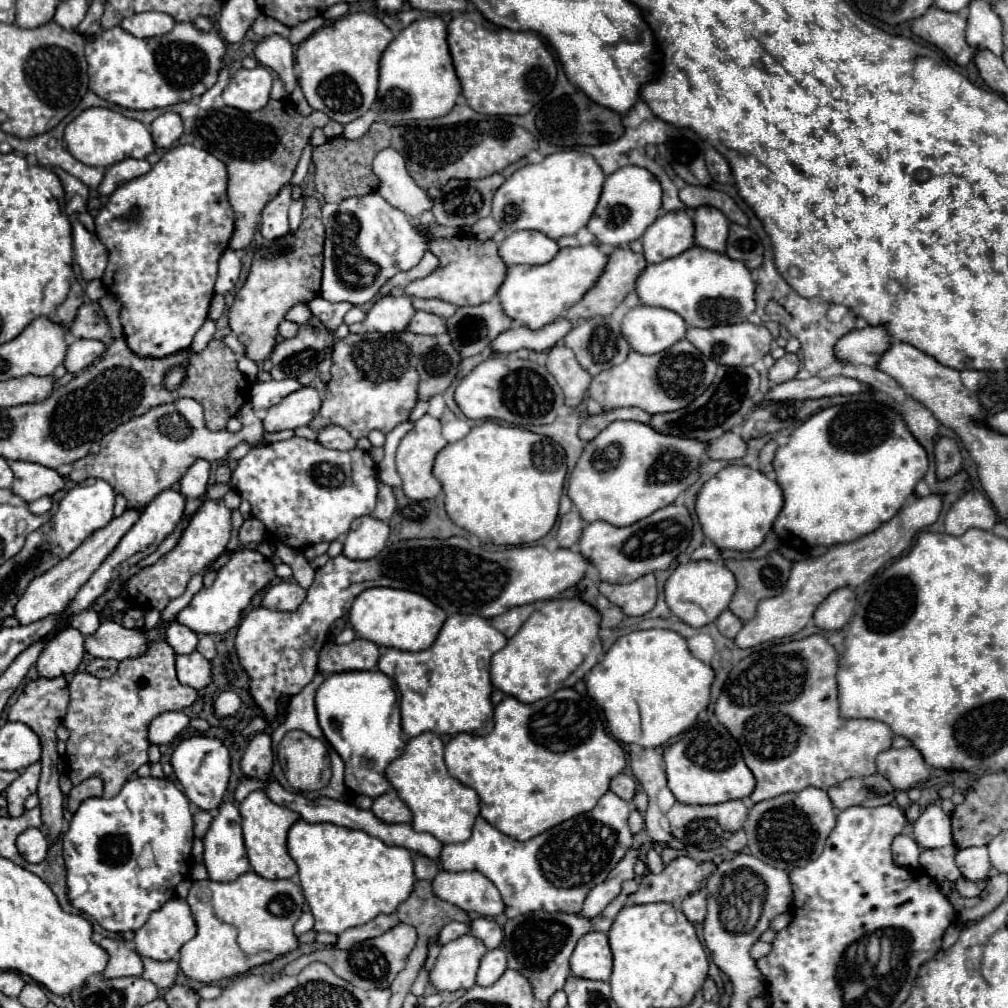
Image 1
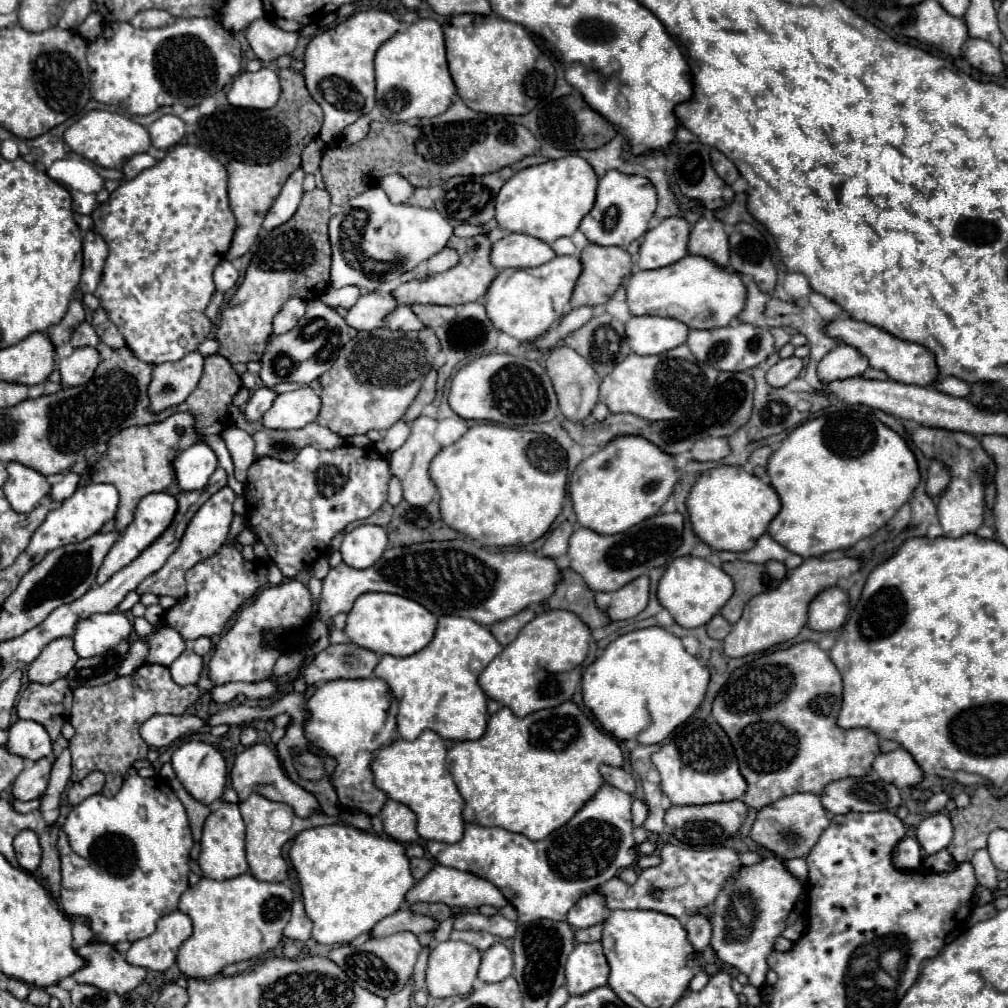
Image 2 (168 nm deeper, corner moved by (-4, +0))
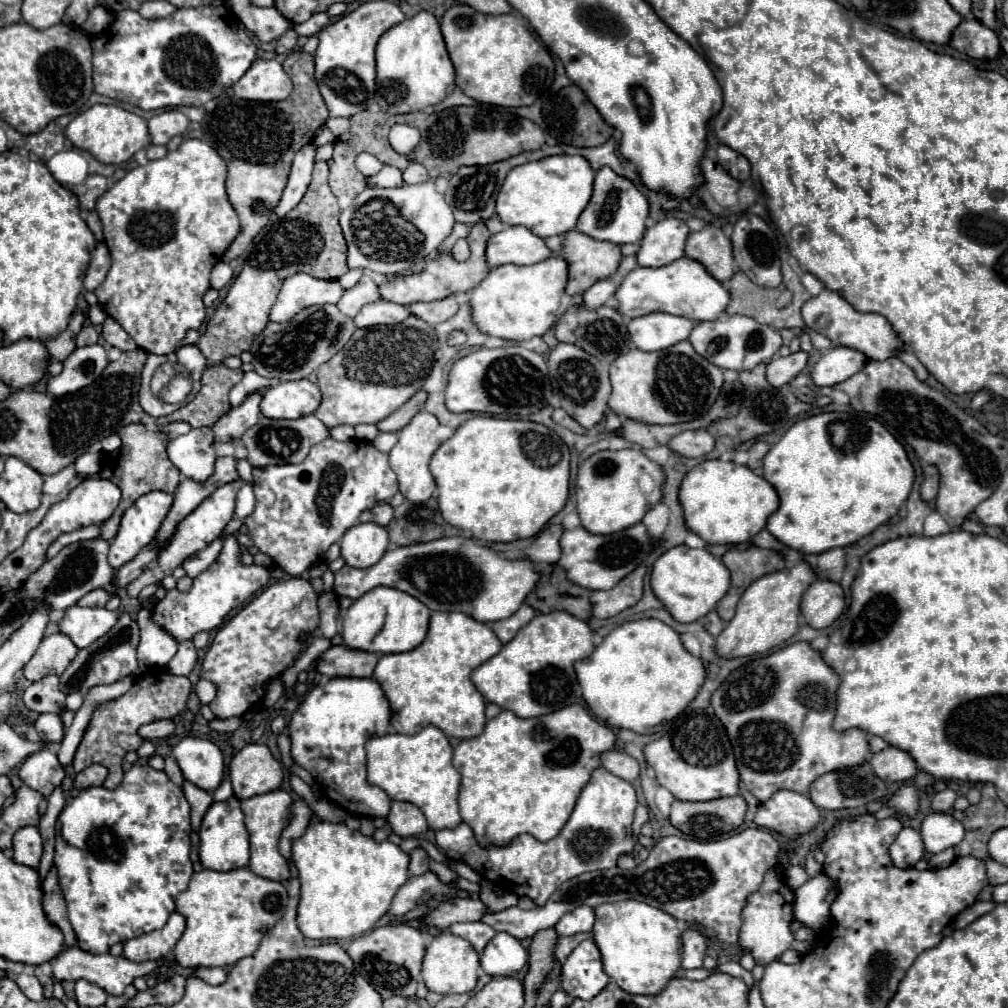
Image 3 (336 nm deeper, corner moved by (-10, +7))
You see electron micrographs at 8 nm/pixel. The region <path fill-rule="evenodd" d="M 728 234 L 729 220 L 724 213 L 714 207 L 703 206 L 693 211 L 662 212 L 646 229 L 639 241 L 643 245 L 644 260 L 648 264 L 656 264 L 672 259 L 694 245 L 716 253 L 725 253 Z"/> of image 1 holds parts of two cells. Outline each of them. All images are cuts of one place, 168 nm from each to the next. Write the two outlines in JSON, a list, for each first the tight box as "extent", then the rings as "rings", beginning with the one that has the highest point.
[{"extent":[692,206,729,253],"rings":[[[710,206],[697,207],[692,211],[694,245],[716,253],[725,253],[729,234],[729,220]]]},{"extent":[639,211,694,264],"rings":[[[692,211],[662,212],[646,229],[639,241],[648,264],[672,259],[694,246]]]}]

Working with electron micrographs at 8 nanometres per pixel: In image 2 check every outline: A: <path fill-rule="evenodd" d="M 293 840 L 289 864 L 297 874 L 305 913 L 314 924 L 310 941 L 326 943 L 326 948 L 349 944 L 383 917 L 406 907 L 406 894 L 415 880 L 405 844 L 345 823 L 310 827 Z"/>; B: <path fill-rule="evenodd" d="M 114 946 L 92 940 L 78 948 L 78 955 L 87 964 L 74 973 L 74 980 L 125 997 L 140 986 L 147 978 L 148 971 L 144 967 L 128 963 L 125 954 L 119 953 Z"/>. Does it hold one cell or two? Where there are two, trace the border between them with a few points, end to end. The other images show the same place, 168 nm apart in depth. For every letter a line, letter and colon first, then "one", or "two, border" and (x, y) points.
A: one
B: one

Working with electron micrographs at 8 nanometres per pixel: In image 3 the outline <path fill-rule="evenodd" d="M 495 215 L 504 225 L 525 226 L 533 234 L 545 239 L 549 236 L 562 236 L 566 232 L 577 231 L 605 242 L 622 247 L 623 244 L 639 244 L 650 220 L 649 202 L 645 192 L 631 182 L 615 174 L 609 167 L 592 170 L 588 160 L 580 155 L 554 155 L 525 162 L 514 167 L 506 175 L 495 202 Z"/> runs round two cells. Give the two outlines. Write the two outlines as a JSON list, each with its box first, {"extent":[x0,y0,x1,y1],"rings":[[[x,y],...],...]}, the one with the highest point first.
[{"extent":[495,155,595,239],"rings":[[[554,155],[525,162],[506,175],[495,202],[495,215],[504,225],[525,226],[545,239],[575,229],[578,217],[590,201],[595,171],[580,155]]]},{"extent":[575,167,649,247],"rings":[[[602,167],[595,171],[592,196],[578,217],[575,229],[595,240],[612,242],[620,247],[623,244],[639,244],[648,227],[648,223],[644,222],[649,222],[649,215],[645,192],[640,191],[631,180],[615,174],[609,167]]]}]

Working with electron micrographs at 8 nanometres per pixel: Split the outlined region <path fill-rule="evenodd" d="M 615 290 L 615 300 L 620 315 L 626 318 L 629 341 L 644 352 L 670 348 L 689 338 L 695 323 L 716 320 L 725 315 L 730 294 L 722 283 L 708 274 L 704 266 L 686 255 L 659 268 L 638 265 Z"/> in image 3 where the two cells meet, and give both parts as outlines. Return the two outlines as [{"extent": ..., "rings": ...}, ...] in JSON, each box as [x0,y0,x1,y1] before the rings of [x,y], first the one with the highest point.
[{"extent":[613,255,730,323],"rings":[[[686,255],[659,268],[643,268],[638,265],[627,274],[619,287],[613,297],[617,300],[616,310],[626,320],[655,312],[682,316],[695,323],[716,320],[725,315],[730,302],[730,294],[722,283],[708,274],[700,262],[691,260]]]},{"extent":[626,312,695,352],"rings":[[[655,312],[626,320],[629,341],[644,352],[670,348],[689,338],[695,322],[673,314]]]}]

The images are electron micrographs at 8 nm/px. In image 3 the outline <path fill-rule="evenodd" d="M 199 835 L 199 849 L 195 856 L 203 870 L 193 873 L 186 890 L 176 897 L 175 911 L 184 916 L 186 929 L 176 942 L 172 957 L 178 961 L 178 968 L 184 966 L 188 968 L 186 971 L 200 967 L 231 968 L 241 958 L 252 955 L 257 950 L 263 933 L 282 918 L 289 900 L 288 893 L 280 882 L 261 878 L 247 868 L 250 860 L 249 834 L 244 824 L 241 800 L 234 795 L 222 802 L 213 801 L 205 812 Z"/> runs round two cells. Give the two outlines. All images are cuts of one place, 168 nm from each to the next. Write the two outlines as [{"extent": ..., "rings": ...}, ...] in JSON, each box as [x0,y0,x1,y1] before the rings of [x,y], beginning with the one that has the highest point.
[{"extent":[195,795,249,872],"rings":[[[234,795],[222,802],[213,801],[205,812],[199,835],[199,849],[196,850],[195,856],[203,869],[228,872],[234,868],[245,868],[249,865],[249,834],[244,824],[241,800]]]},{"extent":[172,867,288,971],"rings":[[[247,867],[228,872],[203,869],[193,873],[186,890],[175,901],[175,911],[186,920],[186,929],[172,955],[178,961],[178,968],[184,966],[188,968],[186,971],[200,967],[231,968],[257,950],[263,933],[284,915],[288,900],[284,885],[261,878]]]}]

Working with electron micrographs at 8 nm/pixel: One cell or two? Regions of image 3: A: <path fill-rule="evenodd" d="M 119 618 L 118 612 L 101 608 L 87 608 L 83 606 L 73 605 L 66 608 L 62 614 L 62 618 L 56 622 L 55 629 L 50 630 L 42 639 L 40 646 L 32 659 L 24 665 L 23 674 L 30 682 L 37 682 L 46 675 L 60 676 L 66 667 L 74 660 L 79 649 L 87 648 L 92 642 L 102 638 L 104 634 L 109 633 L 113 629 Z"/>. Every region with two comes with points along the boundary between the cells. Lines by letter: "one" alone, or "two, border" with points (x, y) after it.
A: two, border (55, 629), (63, 633), (79, 648)

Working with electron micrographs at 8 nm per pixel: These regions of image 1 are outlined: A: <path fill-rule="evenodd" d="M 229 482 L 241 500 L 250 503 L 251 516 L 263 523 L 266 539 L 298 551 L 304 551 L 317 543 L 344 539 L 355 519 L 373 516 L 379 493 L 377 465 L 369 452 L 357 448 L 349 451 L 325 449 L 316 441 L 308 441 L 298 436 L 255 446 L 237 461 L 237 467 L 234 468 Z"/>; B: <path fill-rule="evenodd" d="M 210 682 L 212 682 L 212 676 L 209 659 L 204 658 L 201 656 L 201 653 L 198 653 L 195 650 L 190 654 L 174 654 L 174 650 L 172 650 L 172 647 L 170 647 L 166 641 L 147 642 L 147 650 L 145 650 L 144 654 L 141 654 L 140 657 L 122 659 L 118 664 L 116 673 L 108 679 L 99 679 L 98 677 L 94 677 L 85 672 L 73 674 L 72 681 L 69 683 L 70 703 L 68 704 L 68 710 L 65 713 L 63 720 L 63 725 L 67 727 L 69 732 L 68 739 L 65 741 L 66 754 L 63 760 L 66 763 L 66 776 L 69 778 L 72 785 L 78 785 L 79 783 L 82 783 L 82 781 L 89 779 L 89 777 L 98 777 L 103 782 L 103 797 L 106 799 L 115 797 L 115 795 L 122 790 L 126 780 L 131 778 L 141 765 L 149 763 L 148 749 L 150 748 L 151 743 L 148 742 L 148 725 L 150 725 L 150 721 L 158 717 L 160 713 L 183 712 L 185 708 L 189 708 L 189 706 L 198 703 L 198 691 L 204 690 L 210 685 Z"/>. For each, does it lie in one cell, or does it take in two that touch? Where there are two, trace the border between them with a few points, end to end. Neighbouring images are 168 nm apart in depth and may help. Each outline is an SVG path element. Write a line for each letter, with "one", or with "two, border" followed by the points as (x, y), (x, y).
A: one
B: two, border (176, 654), (174, 667), (177, 679), (182, 684), (192, 686), (197, 691)

